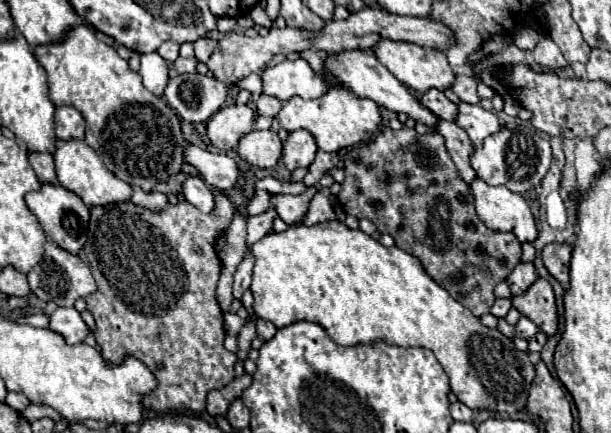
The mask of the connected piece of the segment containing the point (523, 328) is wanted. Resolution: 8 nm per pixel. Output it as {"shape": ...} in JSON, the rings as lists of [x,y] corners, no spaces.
{"shape":[[[520,317],[520,321],[516,323],[514,329],[516,329],[514,331],[516,337],[522,337],[522,339],[532,339],[536,335],[536,331],[538,331],[538,327],[528,317]]]}

